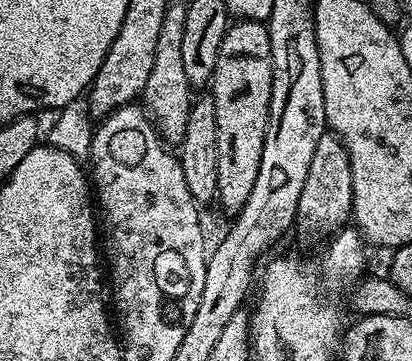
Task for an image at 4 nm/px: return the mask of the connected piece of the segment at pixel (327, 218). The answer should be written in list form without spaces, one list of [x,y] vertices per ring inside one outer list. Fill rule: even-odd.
[[[332,132],[319,136],[311,169],[303,183],[303,193],[297,205],[296,229],[313,238],[332,236],[350,221],[353,213],[353,185],[351,184],[351,160],[345,143]],[[325,234],[325,235],[324,235]]]

